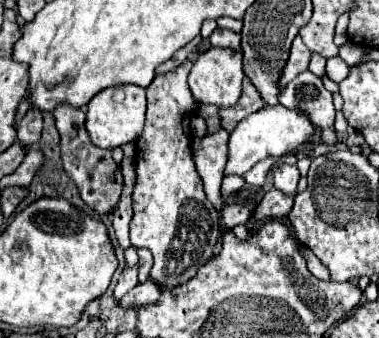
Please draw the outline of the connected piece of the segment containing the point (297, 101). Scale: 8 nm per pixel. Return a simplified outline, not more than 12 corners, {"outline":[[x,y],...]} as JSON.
{"outline":[[305,70],[291,80],[279,104],[307,112],[335,144],[335,108],[319,76]]}

